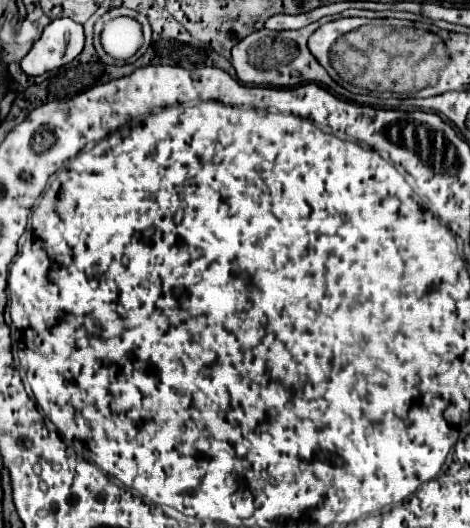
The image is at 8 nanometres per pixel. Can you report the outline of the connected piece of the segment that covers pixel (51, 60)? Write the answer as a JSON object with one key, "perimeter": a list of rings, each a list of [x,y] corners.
{"perimeter":[[[73,19],[51,21],[31,51],[23,57],[21,69],[27,75],[43,75],[71,63],[83,51],[83,25]]]}

